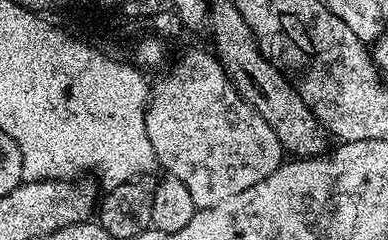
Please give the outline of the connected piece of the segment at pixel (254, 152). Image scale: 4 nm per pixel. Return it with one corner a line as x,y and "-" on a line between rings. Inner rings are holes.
184,50
163,77
153,78
146,126
158,165
188,187
195,210
216,207
220,199
240,195
260,179
268,179
284,160
276,131
236,91
217,57
207,50

